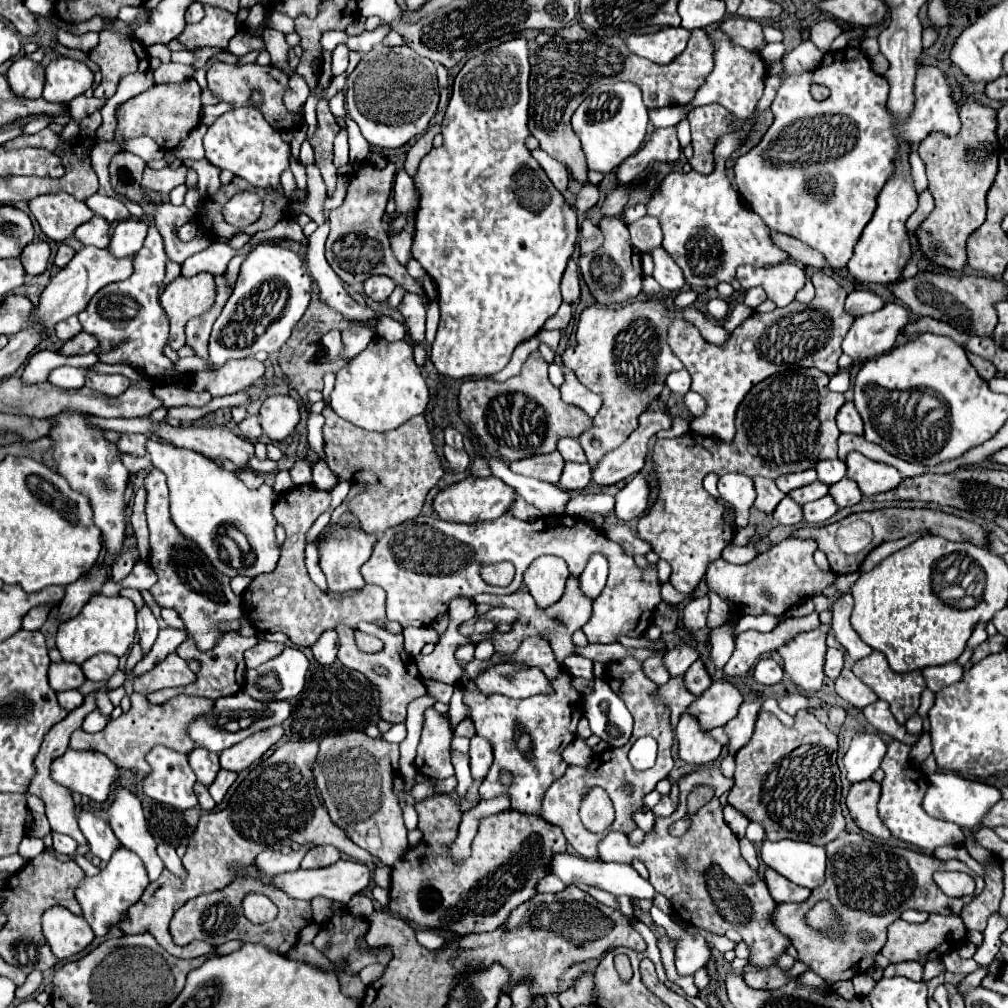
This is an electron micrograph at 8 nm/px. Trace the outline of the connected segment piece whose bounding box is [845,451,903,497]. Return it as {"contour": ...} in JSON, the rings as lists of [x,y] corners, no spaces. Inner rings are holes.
{"contour":[[[851,451],[845,463],[847,463],[847,477],[859,485],[865,497],[891,491],[903,481],[901,473],[895,467],[871,461],[857,451]]]}

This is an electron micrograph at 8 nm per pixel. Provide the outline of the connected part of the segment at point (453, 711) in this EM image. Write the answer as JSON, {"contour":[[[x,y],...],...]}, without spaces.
{"contour":[[[455,687],[455,693],[451,697],[451,703],[449,703],[449,717],[451,717],[451,731],[455,731],[455,727],[465,719],[467,715],[467,709],[465,709],[465,703],[463,703],[463,689],[461,687]]]}

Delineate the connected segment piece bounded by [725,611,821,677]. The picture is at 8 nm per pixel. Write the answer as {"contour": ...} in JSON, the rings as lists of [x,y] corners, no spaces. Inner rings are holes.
{"contour":[[[814,611],[807,616],[799,617],[799,619],[787,619],[777,629],[773,629],[769,633],[761,633],[755,629],[739,633],[735,639],[735,651],[725,665],[725,673],[733,675],[733,677],[749,675],[753,665],[759,661],[759,657],[765,651],[773,651],[773,649],[781,647],[783,643],[787,643],[799,631],[814,629],[817,628],[817,625],[821,625],[821,623],[818,613]]]}

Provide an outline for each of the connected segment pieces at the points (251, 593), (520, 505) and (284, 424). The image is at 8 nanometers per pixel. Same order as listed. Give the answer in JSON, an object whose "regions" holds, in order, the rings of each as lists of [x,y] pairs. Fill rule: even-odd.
{"regions":[[[[313,485],[293,487],[283,493],[273,507],[277,523],[285,527],[285,541],[281,545],[281,559],[277,569],[269,575],[259,575],[251,581],[247,591],[243,593],[245,617],[251,627],[259,633],[285,633],[293,645],[311,647],[319,635],[327,629],[335,629],[339,623],[347,623],[355,627],[359,621],[377,621],[385,619],[386,594],[379,586],[366,584],[355,595],[345,597],[325,597],[325,593],[309,579],[305,567],[305,535],[315,523],[315,519],[329,509],[331,495],[327,491],[319,491]]],[[[521,495],[515,497],[515,501],[513,501],[511,509],[509,509],[509,515],[517,517],[521,521],[535,521],[535,519],[541,519],[543,517],[543,513],[537,507],[525,503],[525,499]]],[[[269,395],[261,405],[259,419],[271,441],[283,441],[299,423],[299,405],[291,395]]]]}

